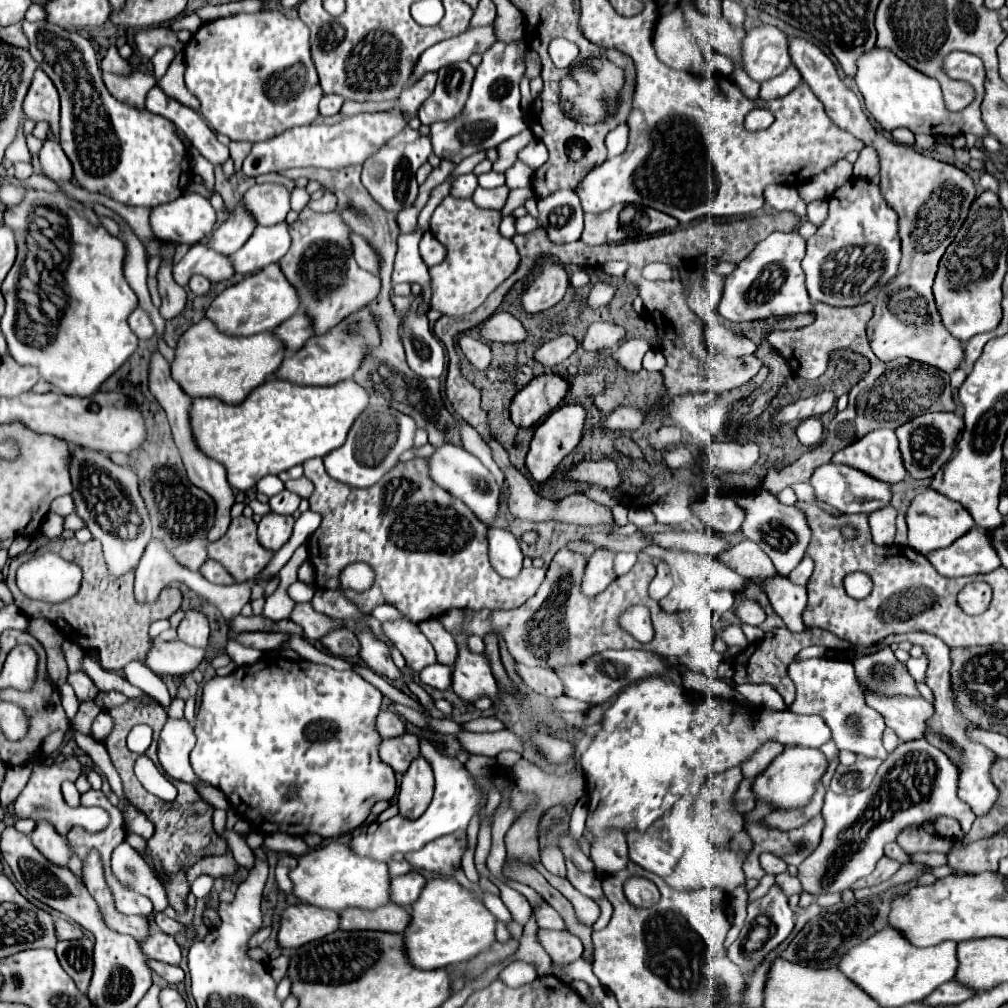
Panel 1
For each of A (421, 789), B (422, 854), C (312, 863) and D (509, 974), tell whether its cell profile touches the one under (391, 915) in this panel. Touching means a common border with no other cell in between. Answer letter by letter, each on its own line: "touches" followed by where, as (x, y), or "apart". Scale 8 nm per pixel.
A: apart
B: apart
C: touches (365, 908)
D: apart

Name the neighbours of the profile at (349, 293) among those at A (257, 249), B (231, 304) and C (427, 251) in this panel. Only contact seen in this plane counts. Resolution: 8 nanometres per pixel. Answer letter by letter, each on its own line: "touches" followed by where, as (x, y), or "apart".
A: touches (289, 247)
B: touches (291, 284)
C: apart

